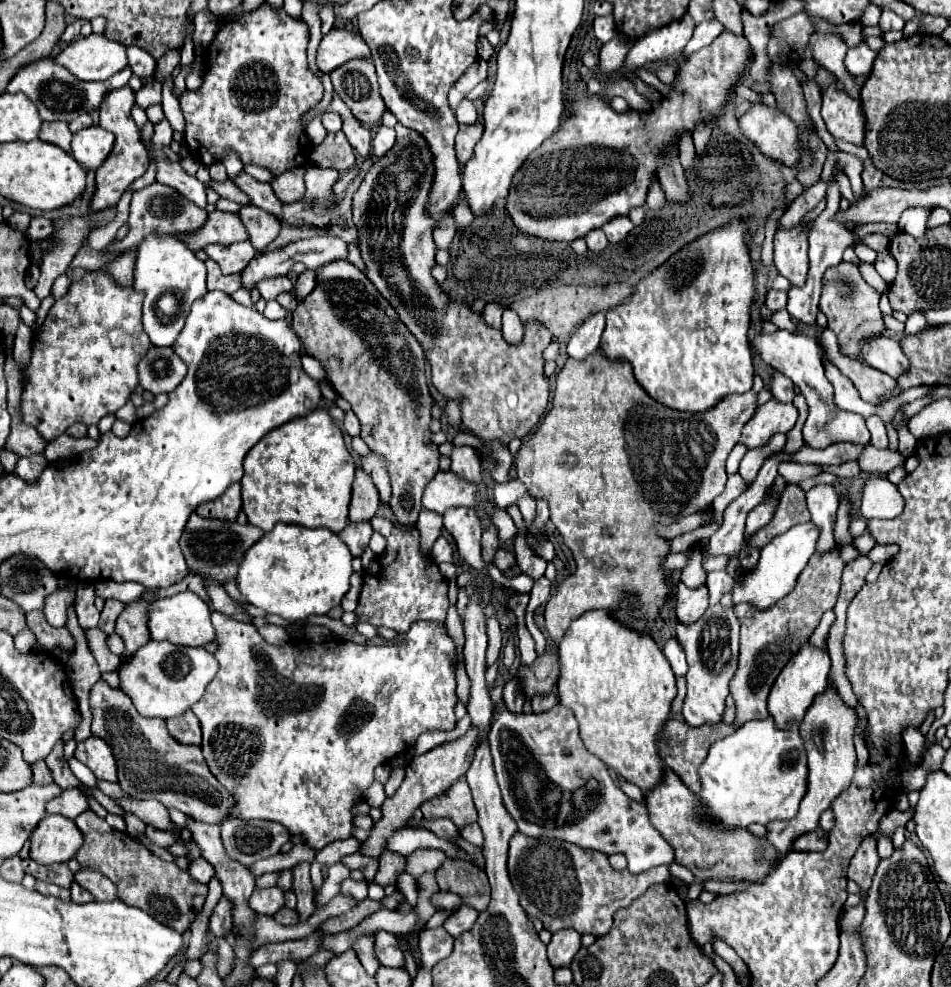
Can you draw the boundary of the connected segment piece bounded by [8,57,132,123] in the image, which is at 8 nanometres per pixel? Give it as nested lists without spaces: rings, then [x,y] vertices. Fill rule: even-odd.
[[[46,57],[46,59],[34,61],[34,63],[28,63],[26,67],[22,67],[8,83],[8,91],[10,93],[18,93],[18,91],[26,93],[30,97],[30,101],[34,101],[38,105],[42,121],[66,121],[66,123],[70,123],[78,115],[98,109],[100,103],[104,101],[104,97],[110,91],[124,87],[130,77],[132,77],[132,71],[130,71],[130,67],[126,67],[126,69],[122,69],[122,73],[116,73],[114,77],[110,77],[106,81],[80,81],[70,71],[66,71],[66,67],[58,65],[52,57]]]

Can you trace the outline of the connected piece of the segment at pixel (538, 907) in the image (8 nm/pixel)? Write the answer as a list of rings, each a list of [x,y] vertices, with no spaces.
[[[516,833],[510,839],[508,875],[520,895],[522,909],[528,915],[538,917],[550,933],[570,927],[582,935],[592,933],[596,937],[608,933],[612,915],[618,909],[628,907],[650,885],[668,883],[670,879],[668,865],[634,875],[630,871],[612,869],[604,853],[582,849],[560,839],[528,837],[524,833]]]

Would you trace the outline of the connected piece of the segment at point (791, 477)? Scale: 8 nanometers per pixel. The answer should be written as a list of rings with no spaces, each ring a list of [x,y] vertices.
[[[780,463],[778,473],[786,479],[786,483],[798,483],[810,477],[816,477],[822,473],[820,467],[812,467],[812,465],[798,465],[798,463]]]

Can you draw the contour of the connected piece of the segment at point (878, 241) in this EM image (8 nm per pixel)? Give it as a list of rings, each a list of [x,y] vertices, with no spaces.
[[[866,235],[866,237],[862,239],[862,243],[868,245],[868,247],[872,247],[874,251],[886,251],[890,239],[888,239],[886,235]]]

